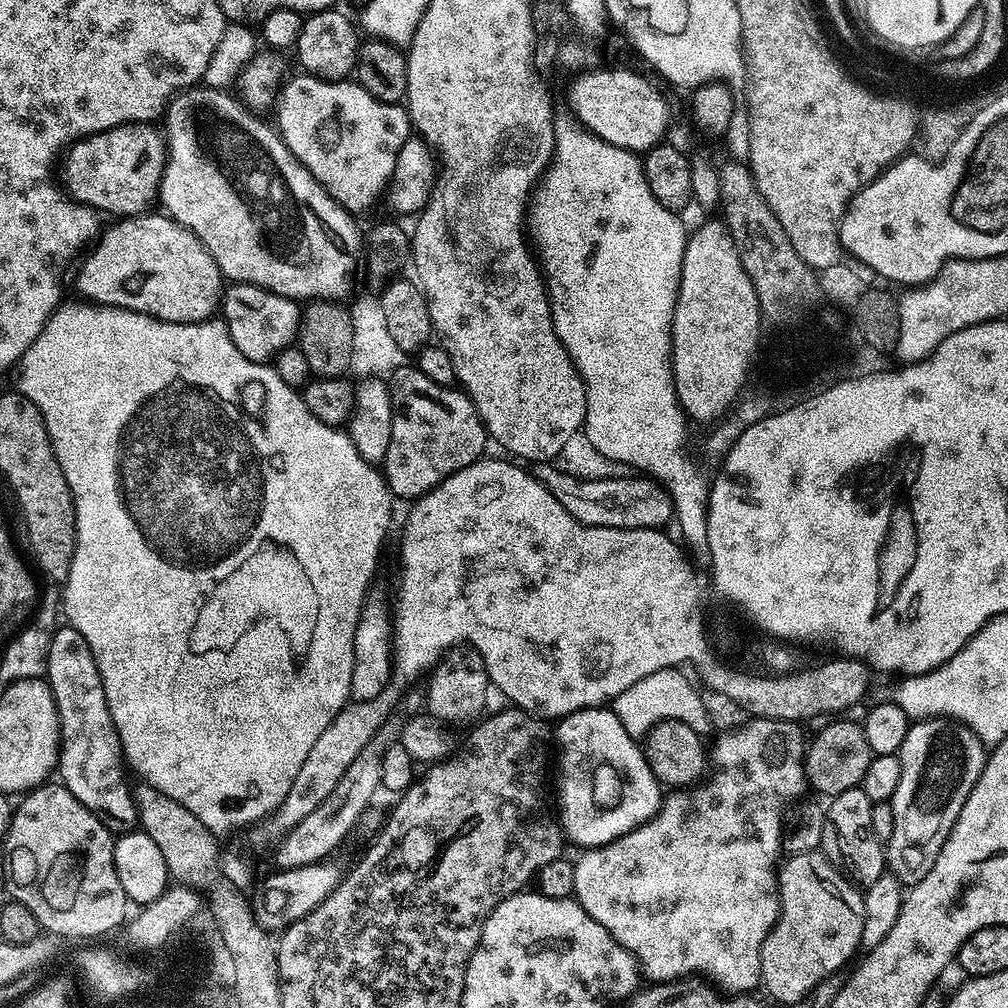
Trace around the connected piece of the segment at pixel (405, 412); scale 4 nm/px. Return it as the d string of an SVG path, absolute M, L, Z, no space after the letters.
M405 366L394 370L390 377L392 393L392 429L390 430L390 450L386 450L382 461L382 471L393 497L412 496L419 498L431 492L446 478L458 474L466 466L475 464L484 456L484 444L489 435L484 431L484 423L476 409L476 403L467 392L456 386L445 386L426 378L419 368Z

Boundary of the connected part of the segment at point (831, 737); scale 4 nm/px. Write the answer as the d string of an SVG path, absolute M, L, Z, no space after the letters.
M836 718L828 724L816 737L809 739L804 753L804 775L810 788L824 798L842 794L842 790L859 788L866 774L866 766L872 761L870 742L866 742L866 734L859 723L848 718Z

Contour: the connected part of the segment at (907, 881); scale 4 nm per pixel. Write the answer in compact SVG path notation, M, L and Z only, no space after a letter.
M933 718L917 720L909 727L898 755L902 778L890 801L894 810L894 834L886 845L886 864L901 884L911 886L926 878L934 862L938 862L938 854L942 854L942 846L948 840L954 822L958 822L958 814L962 814L962 806L966 806L970 790L974 790L982 774L984 764L988 760L988 752L986 746L974 734L974 730L970 730L965 724L951 718Z

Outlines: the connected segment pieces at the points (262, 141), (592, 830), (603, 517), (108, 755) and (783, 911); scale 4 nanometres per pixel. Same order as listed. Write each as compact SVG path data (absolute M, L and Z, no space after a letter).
M193 86L176 93L168 102L162 117L162 132L166 137L166 159L164 172L160 175L159 203L164 203L163 211L176 223L190 230L206 246L206 250L220 267L220 275L225 281L237 284L253 284L270 290L279 296L288 296L297 302L308 302L313 298L340 298L348 288L348 275L356 268L356 255L362 252L362 232L356 229L353 213L348 212L337 200L294 158L291 150L285 146L284 139L271 123L259 120L253 109L243 99L232 97L231 91L223 88Z
M601 706L599 708L583 708L577 712L563 717L559 721L560 724L554 728L554 748L556 740L556 748L560 751L560 812L558 808L558 823L562 829L562 835L569 845L577 844L577 849L587 850L590 848L600 848L604 844L608 844L611 840L616 840L620 836L624 836L627 832L633 832L635 828L645 824L651 820L660 810L662 803L662 785L657 780L656 775L650 770L648 758L645 749L630 734L626 734L626 730L622 730L622 722L618 722L618 718L612 713L611 707Z
M552 462L537 463L532 470L536 480L542 482L554 498L565 507L566 512L582 525L598 526L599 528L660 528L674 514L671 495L654 480L646 476L630 478L608 478L606 480L580 479L561 469Z
M71 626L57 627L52 634L50 642L50 654L48 655L48 675L46 677L48 685L52 687L52 697L56 703L58 710L58 718L60 719L60 758L58 761L58 776L65 788L70 790L70 794L74 794L74 798L78 798L78 802L82 802L82 806L86 806L86 810L94 813L102 823L104 823L109 832L113 834L123 834L133 831L137 827L137 810L133 800L133 789L130 784L124 781L124 770L126 771L126 761L124 753L120 747L120 735L116 732L114 722L110 718L110 710L106 702L106 694L102 686L102 678L98 674L98 666L94 662L94 654L90 654L90 646L86 646L86 638L82 638L82 634L78 634L78 630L74 630Z
M819 851L809 852L807 856L789 855L787 859L778 868L780 917L762 942L760 978L763 991L768 991L778 1003L796 1004L803 996L811 997L823 980L835 977L843 964L851 965L852 955L861 951L864 897L861 889Z

